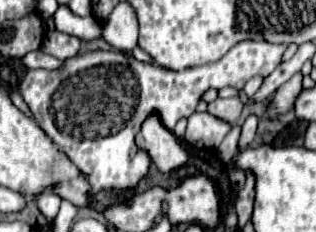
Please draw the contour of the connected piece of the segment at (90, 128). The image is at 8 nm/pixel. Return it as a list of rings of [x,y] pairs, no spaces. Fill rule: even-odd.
[[[239,41],[219,61],[207,63],[201,67],[193,67],[193,69],[185,69],[185,71],[171,71],[171,69],[155,65],[153,61],[141,63],[129,53],[97,49],[97,51],[77,53],[75,57],[65,59],[61,69],[27,71],[23,81],[19,83],[19,93],[21,93],[23,101],[27,103],[29,111],[33,113],[35,121],[41,125],[41,129],[87,175],[93,193],[99,193],[101,189],[129,191],[147,175],[149,165],[151,165],[149,155],[143,153],[141,149],[137,149],[137,145],[135,145],[135,135],[149,115],[157,113],[159,121],[167,129],[173,129],[179,119],[189,117],[195,111],[197,103],[201,101],[201,97],[207,89],[211,89],[211,87],[221,89],[227,85],[235,87],[235,89],[243,89],[243,85],[253,75],[267,77],[281,63],[285,49],[287,49],[287,45],[273,45],[273,43],[265,43],[265,41]]]

